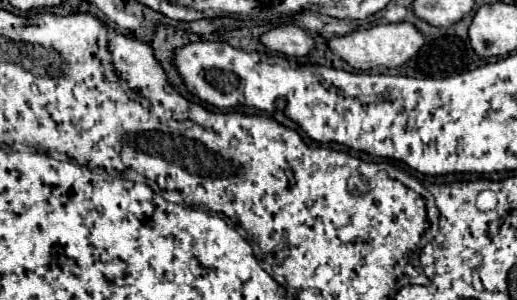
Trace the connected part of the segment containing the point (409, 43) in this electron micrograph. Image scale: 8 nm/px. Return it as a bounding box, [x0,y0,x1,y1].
[328,21,424,71]

